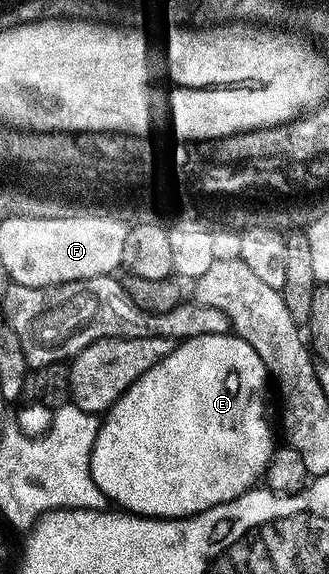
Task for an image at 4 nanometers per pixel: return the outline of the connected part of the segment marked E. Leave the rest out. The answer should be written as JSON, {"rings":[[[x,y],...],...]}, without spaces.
{"rings":[[[234,333],[197,337],[180,342],[171,355],[165,357],[165,361],[149,369],[149,373],[145,373],[141,381],[134,383],[107,412],[99,428],[99,436],[91,458],[93,481],[116,508],[132,515],[141,515],[144,519],[189,519],[192,515],[199,515],[202,511],[219,507],[223,503],[232,503],[242,495],[248,495],[260,486],[277,447],[277,442],[275,443],[274,437],[271,436],[271,423],[267,420],[267,381],[269,383],[265,361],[258,356],[252,345]]]}

